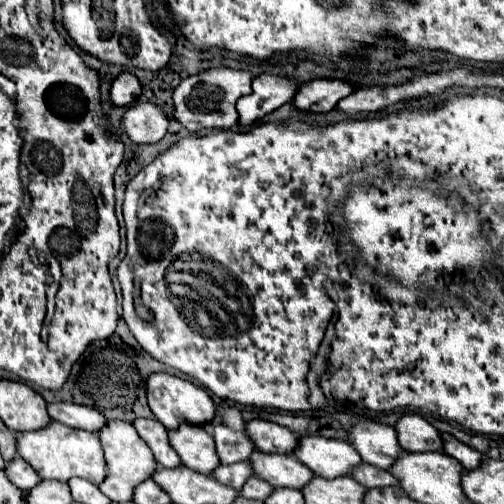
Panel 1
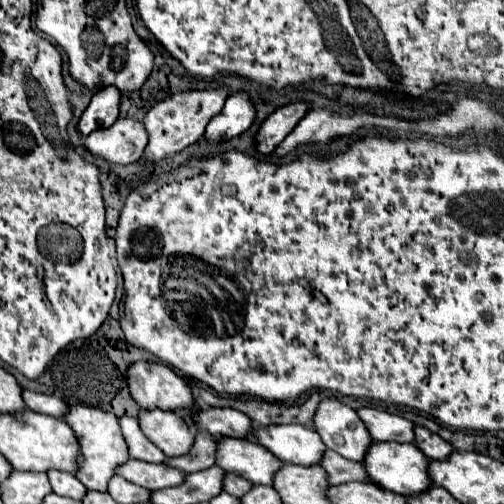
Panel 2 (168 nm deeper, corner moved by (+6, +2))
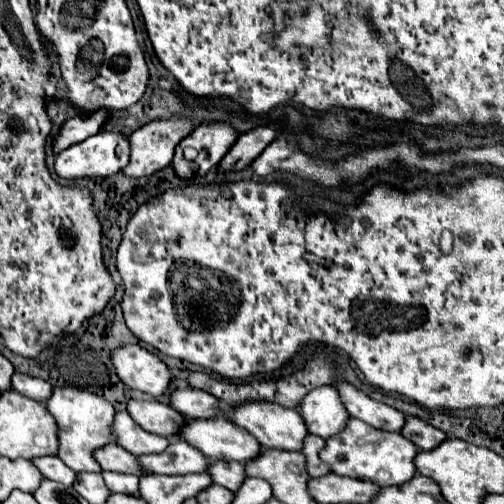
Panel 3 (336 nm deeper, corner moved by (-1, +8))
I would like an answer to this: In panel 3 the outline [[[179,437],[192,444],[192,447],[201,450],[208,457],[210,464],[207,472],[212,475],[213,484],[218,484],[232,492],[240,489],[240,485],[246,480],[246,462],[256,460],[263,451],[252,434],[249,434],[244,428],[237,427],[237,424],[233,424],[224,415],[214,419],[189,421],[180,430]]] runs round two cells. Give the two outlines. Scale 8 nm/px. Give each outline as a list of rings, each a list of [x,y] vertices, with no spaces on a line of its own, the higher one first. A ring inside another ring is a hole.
[[[224,415],[189,421],[180,430],[179,437],[201,450],[209,461],[236,461],[246,465],[260,457],[263,451],[252,434],[237,427]]]
[[[210,461],[207,472],[212,475],[213,484],[218,484],[232,492],[240,489],[240,485],[247,477],[245,475],[245,465],[236,461]]]

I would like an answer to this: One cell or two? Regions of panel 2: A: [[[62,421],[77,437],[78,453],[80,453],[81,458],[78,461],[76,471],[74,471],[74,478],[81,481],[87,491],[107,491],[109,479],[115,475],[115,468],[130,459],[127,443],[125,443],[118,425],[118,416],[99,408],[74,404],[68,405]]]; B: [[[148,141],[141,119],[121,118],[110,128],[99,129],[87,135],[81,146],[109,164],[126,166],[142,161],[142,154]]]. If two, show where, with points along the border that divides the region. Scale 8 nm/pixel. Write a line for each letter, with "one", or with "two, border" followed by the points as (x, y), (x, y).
A: one
B: one

